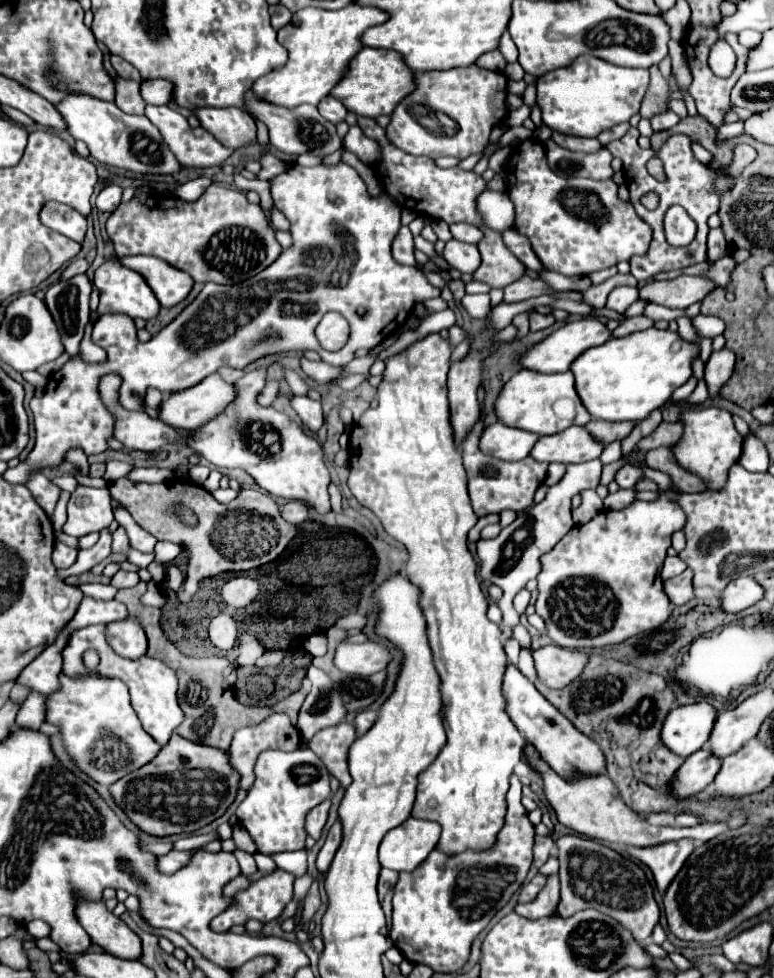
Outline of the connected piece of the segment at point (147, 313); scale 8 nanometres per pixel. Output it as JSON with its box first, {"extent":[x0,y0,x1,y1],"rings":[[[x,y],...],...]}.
{"extent":[94,258,160,320],"rings":[[[114,258],[104,262],[96,270],[94,286],[100,292],[100,306],[96,310],[98,316],[104,316],[104,314],[126,314],[130,318],[144,318],[144,320],[150,320],[150,318],[158,316],[160,304],[158,304],[154,292],[150,290],[150,286],[146,284],[146,280],[138,272],[120,266]]]}

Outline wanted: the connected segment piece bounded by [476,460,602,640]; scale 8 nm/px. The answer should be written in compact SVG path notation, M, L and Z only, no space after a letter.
M590 460L590 462L582 462L582 464L568 464L562 480L558 484L550 486L546 498L540 504L532 504L530 508L518 512L518 518L512 524L508 524L506 528L502 528L502 532L496 538L490 538L490 540L480 538L478 540L476 554L480 560L480 576L486 582L496 584L504 590L504 596L498 600L498 606L504 614L500 628L502 628L502 634L506 640L512 638L512 628L516 624L520 624L520 616L514 610L512 598L526 586L528 580L538 576L540 556L550 552L560 542L560 538L574 526L572 512L570 512L572 496L580 494L582 490L596 488L600 484L600 476L602 476L602 462L600 460Z

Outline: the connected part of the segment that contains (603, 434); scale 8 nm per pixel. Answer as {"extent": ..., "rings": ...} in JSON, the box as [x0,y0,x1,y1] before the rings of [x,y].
{"extent":[586,420,634,444],"rings":[[[590,420],[586,428],[594,434],[596,440],[600,440],[602,444],[610,444],[614,440],[622,440],[624,436],[628,436],[634,424],[610,424],[604,420]]]}

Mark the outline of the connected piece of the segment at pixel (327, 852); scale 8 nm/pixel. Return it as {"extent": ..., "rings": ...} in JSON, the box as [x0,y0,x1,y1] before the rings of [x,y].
{"extent":[316,822,342,874],"rings":[[[336,822],[330,828],[328,838],[326,838],[326,842],[324,842],[324,846],[322,846],[320,854],[318,854],[318,860],[316,860],[316,868],[318,868],[320,874],[326,874],[326,870],[330,868],[332,858],[334,858],[338,846],[340,846],[340,840],[342,840],[342,826],[340,826],[340,822]]]}

